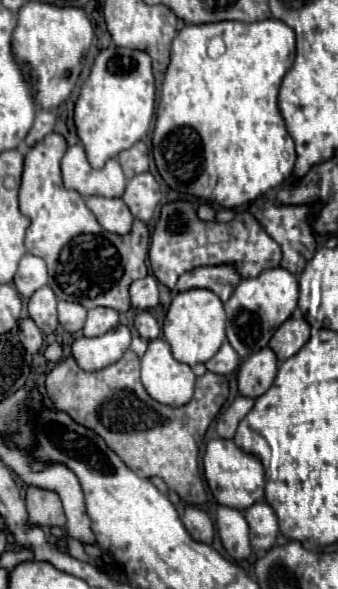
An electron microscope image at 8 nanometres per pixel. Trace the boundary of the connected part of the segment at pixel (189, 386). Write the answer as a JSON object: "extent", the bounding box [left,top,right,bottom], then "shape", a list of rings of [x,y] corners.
{"extent":[141,339,195,407],"shape":[[[165,339],[149,341],[141,359],[141,381],[147,393],[165,405],[181,407],[191,401],[195,375],[189,365],[175,361]]]}

